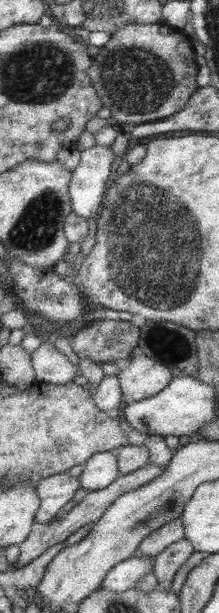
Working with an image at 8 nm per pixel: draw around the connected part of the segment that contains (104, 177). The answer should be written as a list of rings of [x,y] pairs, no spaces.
[[[109,146],[91,147],[81,152],[70,183],[71,205],[79,217],[101,214],[103,196],[110,186],[113,167],[120,160]]]

